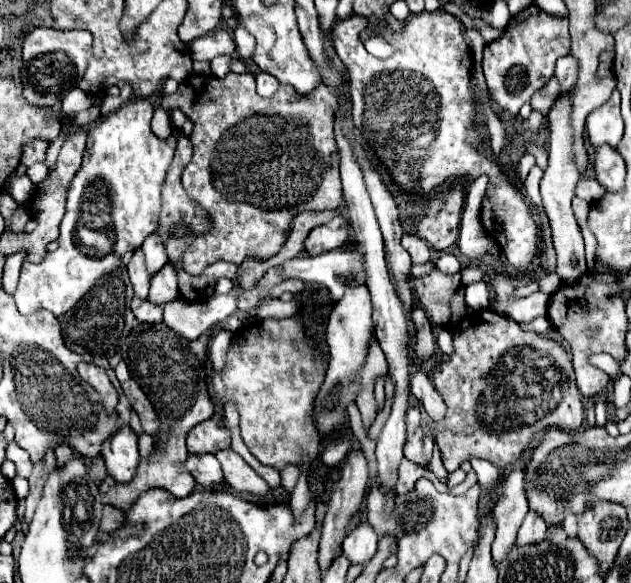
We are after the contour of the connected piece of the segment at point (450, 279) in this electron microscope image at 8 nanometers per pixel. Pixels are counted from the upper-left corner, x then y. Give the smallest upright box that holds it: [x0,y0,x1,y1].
[411,268,461,326]

